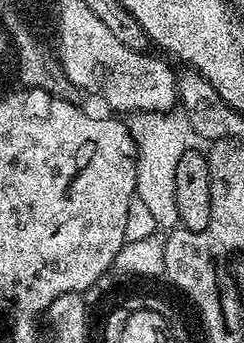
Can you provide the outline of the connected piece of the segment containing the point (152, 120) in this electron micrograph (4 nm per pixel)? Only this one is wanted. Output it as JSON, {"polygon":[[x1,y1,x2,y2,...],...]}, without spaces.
{"polygon":[[171,109,164,114,131,114,126,124,136,147,135,196,149,208,159,228,175,228,179,224,175,172,178,171,179,160,190,147,189,139,192,139,188,119,180,109]]}

